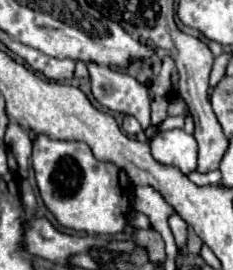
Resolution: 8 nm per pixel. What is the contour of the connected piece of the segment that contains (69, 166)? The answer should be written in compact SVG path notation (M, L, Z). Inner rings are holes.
M38 135L32 149L32 167L40 197L62 227L88 235L116 235L124 229L132 201L132 185L116 165L98 161L86 143L54 141Z

